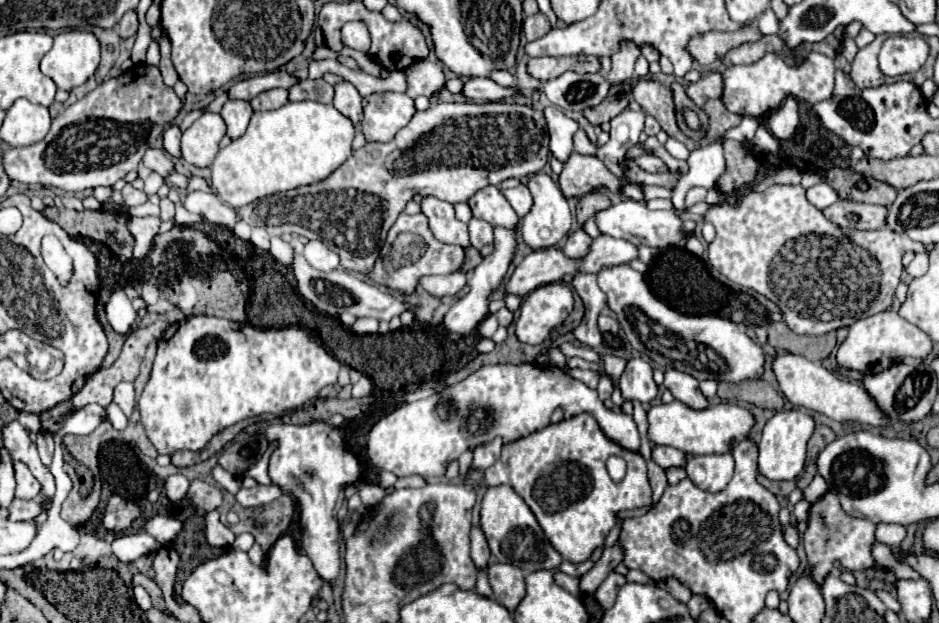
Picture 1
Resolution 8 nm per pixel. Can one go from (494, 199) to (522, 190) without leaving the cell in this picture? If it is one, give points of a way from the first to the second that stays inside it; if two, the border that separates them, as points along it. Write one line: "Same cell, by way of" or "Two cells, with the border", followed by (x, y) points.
Two cells, with the border (503, 189), (504, 196), (521, 219)

